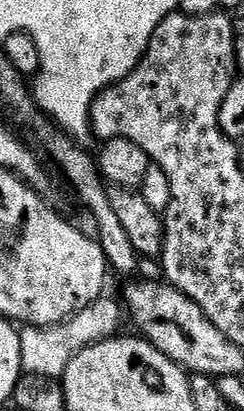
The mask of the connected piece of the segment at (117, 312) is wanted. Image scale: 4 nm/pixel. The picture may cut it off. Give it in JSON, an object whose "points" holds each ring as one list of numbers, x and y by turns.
{"points":[[105,296,100,299,96,310,98,318,89,310,80,310,78,314,56,326,24,327,20,331,22,369,26,373,31,372,39,376,47,376,49,380,58,379,64,375,69,363,72,362,78,352,86,350,97,342,103,342,106,338,114,337,120,331,117,329,121,326,122,303,120,306,115,299]]}

